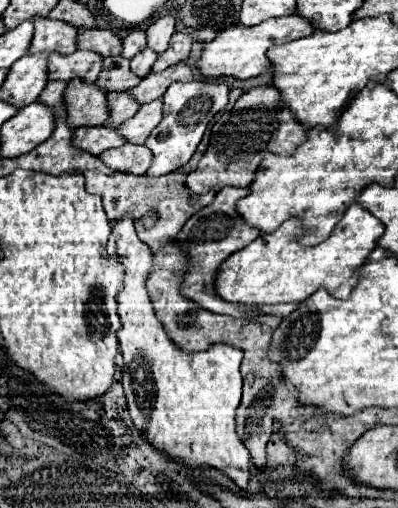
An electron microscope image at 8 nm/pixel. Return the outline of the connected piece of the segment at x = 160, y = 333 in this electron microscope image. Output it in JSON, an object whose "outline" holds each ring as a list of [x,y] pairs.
{"outline":[[[122,218],[112,224],[108,254],[120,256],[124,266],[124,288],[116,296],[122,328],[118,344],[124,356],[122,384],[128,400],[128,412],[134,426],[146,434],[144,440],[170,460],[192,468],[208,466],[226,474],[240,490],[248,488],[250,454],[236,436],[236,408],[242,396],[240,362],[242,350],[214,344],[206,352],[186,354],[170,342],[164,326],[152,310],[146,292],[146,278],[152,268],[154,254],[138,240],[132,218]]]}

